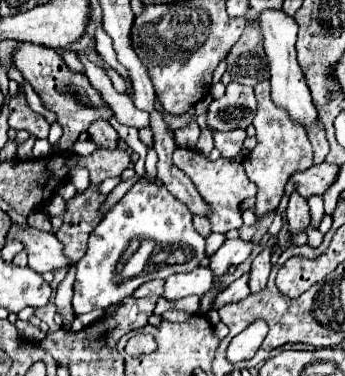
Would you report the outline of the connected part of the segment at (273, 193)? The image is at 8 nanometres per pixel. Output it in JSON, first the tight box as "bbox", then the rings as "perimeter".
{"bbox":[242,81,312,221],"perimeter":[[[258,81],[254,85],[254,93],[256,93],[256,101],[258,101],[258,111],[254,117],[254,129],[256,129],[256,147],[246,155],[246,159],[242,161],[246,175],[250,177],[250,181],[258,187],[258,195],[256,195],[256,215],[258,221],[268,215],[270,211],[274,211],[282,199],[284,193],[284,185],[290,177],[290,173],[294,171],[302,171],[308,169],[312,165],[312,145],[308,141],[306,129],[300,129],[300,125],[292,125],[292,121],[288,121],[288,113],[284,113],[280,107],[276,107],[270,99],[270,81]]]}

